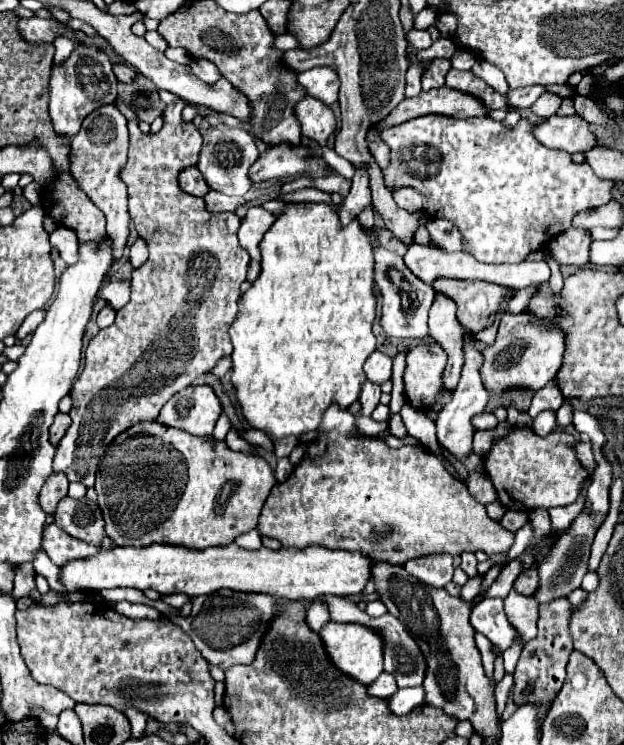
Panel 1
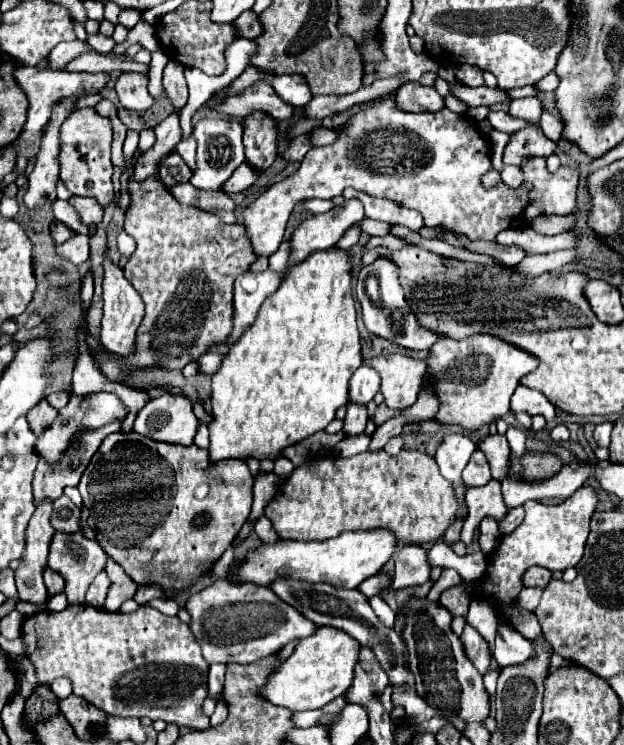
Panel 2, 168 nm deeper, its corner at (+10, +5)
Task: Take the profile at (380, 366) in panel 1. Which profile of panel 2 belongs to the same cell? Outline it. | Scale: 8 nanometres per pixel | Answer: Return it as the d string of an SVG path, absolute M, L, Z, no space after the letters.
M362 363L350 379L348 403L368 405L374 399L374 395L378 393L378 389L380 389L380 375L372 367Z

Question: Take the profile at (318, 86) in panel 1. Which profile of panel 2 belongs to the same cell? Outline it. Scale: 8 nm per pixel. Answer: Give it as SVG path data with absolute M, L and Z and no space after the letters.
M276 75L272 79L272 87L276 95L292 107L304 107L312 99L310 89L300 75Z

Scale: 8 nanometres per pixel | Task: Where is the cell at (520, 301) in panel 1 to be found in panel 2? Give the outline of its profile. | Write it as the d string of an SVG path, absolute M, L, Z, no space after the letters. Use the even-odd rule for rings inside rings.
M376 259L372 265L360 269L358 273L358 283L356 283L356 297L360 301L360 307L362 307L362 321L364 321L364 327L368 333L376 335L376 337L382 337L382 339L388 339L388 341L394 341L396 345L404 347L404 349L410 349L410 351L426 351L430 349L438 339L442 337L436 337L436 333L420 327L420 323L416 321L414 313L410 311L406 299L404 299L404 293L402 293L402 287L400 287L400 281L398 281L398 269L392 261L388 259ZM374 277L376 285L378 285L378 293L376 295L370 295L368 293L368 287L366 287L366 281Z

